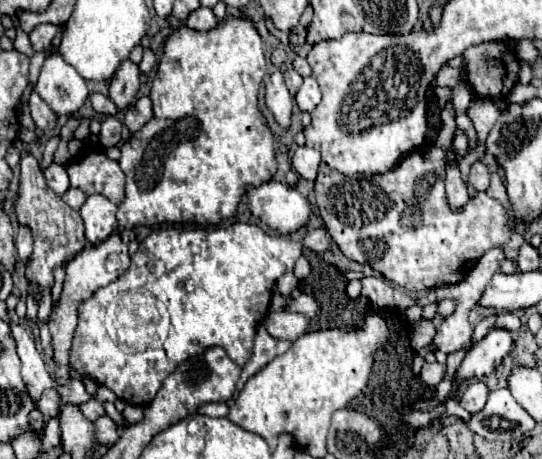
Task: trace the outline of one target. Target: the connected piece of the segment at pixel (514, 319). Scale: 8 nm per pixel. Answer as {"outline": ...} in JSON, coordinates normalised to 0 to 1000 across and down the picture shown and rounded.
{"outline":[[[923,680],[919,697],[915,697],[919,715],[934,715],[941,723],[956,723],[959,719],[959,693],[948,680]]]}

